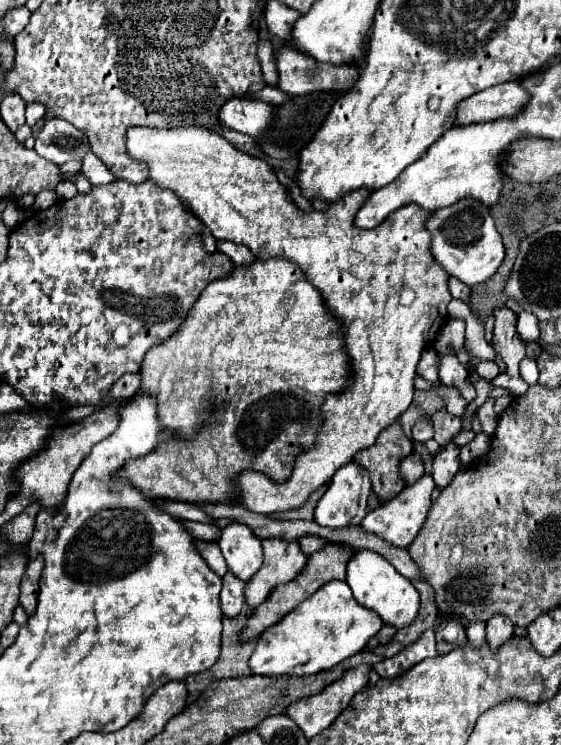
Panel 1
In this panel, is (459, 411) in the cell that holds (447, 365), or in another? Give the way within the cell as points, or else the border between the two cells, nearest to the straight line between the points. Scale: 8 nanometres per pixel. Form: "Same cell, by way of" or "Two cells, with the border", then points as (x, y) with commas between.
Two cells, with the border (439, 383), (456, 387), (456, 389), (460, 392), (461, 398), (464, 398), (465, 402), (469, 403)

